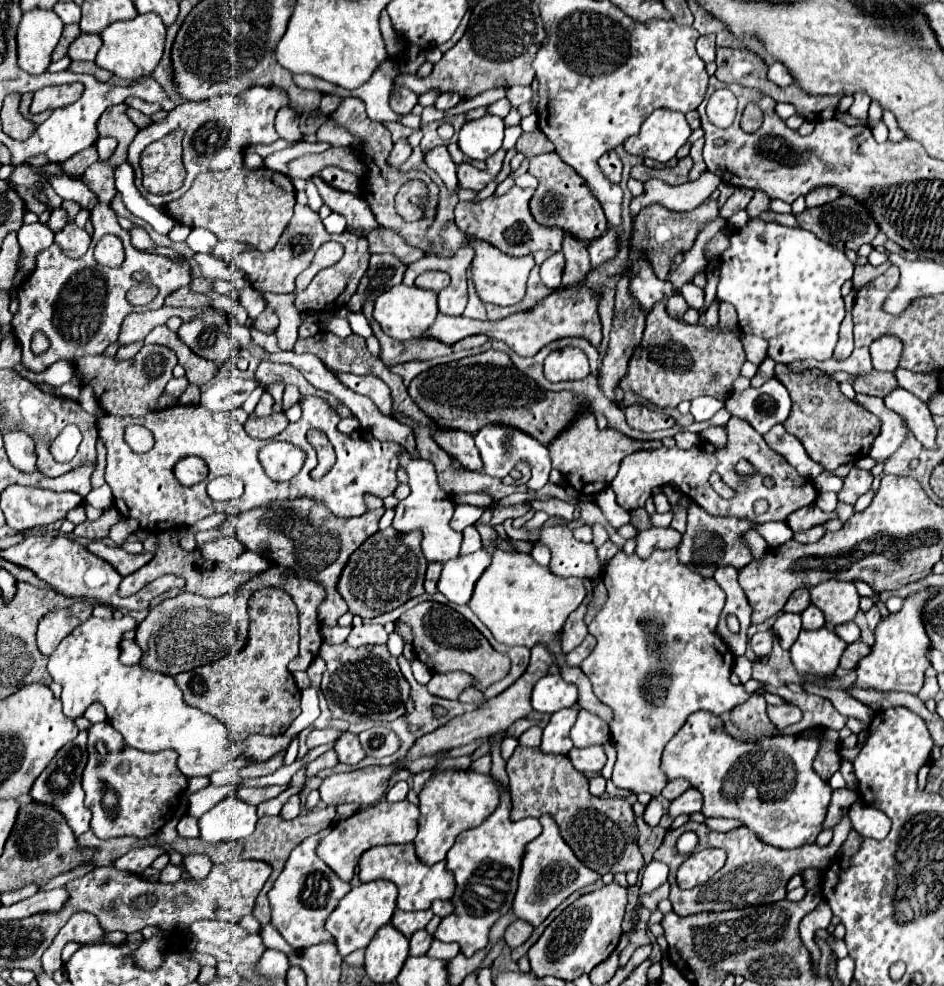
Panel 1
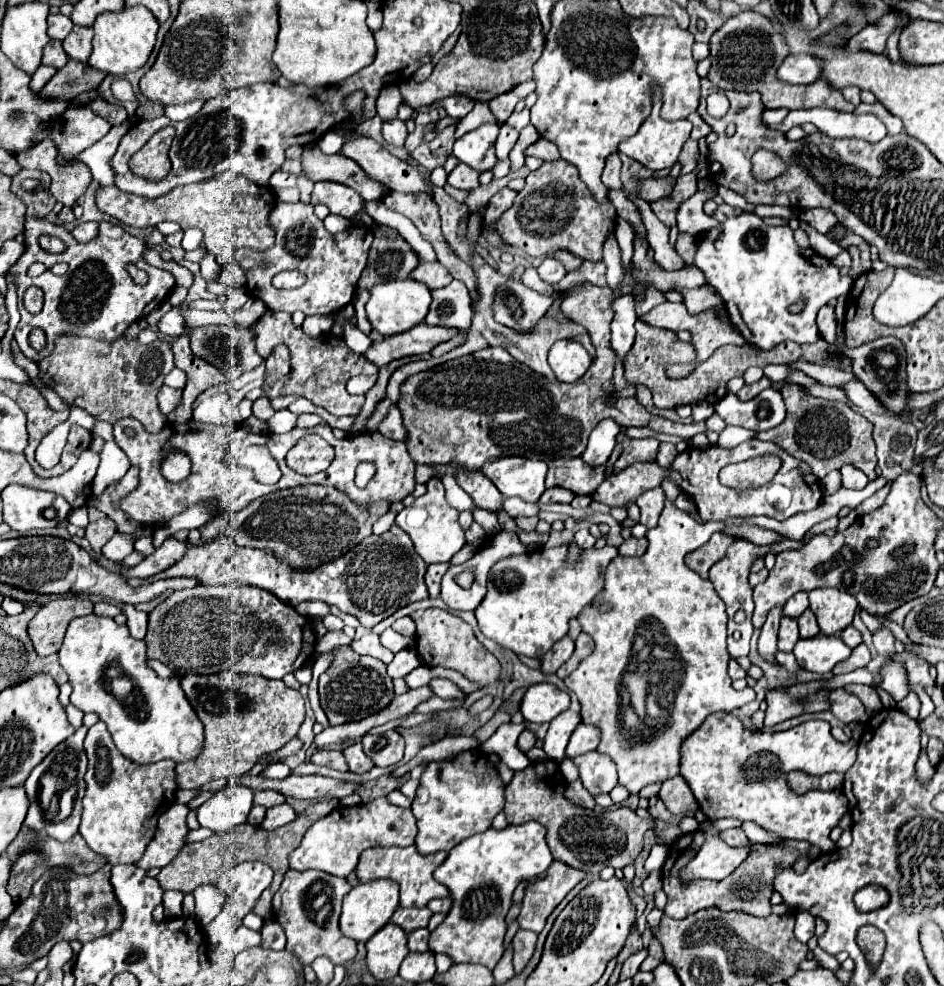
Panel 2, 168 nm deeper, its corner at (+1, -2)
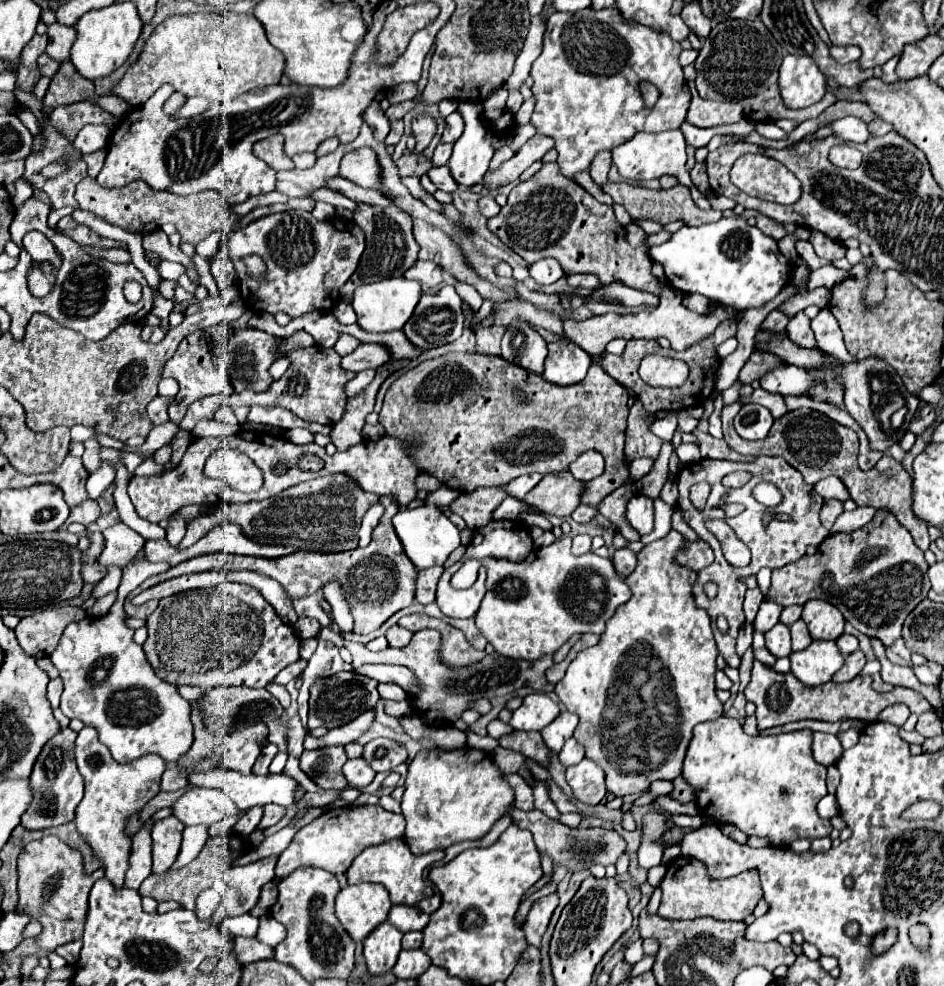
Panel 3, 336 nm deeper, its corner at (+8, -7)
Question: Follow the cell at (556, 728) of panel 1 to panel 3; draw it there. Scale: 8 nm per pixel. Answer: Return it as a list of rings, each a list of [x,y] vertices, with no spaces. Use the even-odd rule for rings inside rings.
[[[562,711],[548,727],[542,729],[542,737],[544,737],[546,747],[552,753],[560,753],[566,739],[572,737],[576,725],[578,725],[578,715],[574,715],[570,711]]]

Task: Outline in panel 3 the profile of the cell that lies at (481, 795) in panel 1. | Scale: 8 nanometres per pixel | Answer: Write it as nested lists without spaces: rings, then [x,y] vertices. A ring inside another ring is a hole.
[[[462,747],[462,749],[454,749],[454,751],[444,751],[444,749],[418,751],[418,755],[408,765],[408,775],[406,775],[404,787],[406,787],[406,791],[404,791],[404,797],[400,803],[402,815],[406,819],[404,841],[408,843],[408,847],[414,855],[422,855],[432,849],[446,849],[446,847],[450,847],[454,843],[462,843],[462,841],[482,839],[492,829],[492,825],[514,803],[514,789],[504,779],[498,765],[494,763],[494,759],[488,753],[470,749],[470,747]]]

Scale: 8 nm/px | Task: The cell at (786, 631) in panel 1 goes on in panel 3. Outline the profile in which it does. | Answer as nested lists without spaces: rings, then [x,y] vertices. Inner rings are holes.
[[[778,623],[770,631],[766,631],[766,649],[774,657],[788,657],[792,653],[792,649],[790,649],[790,629],[784,623]]]

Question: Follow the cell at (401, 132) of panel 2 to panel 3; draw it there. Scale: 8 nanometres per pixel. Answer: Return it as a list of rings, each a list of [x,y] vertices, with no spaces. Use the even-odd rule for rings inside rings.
[[[372,101],[372,103],[366,107],[366,111],[362,113],[362,119],[364,119],[364,123],[370,125],[370,129],[374,131],[374,137],[376,137],[378,141],[384,141],[384,139],[386,139],[386,135],[388,135],[388,131],[390,131],[390,123],[388,123],[384,111],[380,109],[378,101]]]

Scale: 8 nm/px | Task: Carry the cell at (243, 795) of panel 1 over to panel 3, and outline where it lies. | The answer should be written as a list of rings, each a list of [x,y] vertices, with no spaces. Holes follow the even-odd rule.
[[[266,805],[266,807],[264,807],[264,817],[262,817],[262,821],[260,821],[260,825],[258,825],[256,829],[262,829],[262,831],[268,829],[268,827],[276,825],[284,815],[286,815],[286,809],[284,809],[284,807]]]

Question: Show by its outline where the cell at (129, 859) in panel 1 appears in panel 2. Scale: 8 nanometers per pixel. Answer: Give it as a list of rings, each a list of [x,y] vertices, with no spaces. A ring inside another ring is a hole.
[[[173,804],[159,818],[157,834],[149,842],[149,846],[145,848],[143,856],[139,858],[139,862],[137,862],[139,868],[143,868],[143,870],[155,868],[155,866],[163,868],[165,864],[169,864],[177,856],[177,850],[181,850],[181,846],[185,844],[187,814],[189,814],[187,804]]]

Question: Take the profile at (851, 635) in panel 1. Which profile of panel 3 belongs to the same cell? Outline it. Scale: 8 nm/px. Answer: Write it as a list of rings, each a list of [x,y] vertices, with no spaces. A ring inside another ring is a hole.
[[[840,635],[840,637],[836,639],[836,645],[838,645],[838,649],[842,651],[842,655],[848,657],[850,653],[854,653],[854,651],[858,649],[858,639],[856,639],[854,635]]]

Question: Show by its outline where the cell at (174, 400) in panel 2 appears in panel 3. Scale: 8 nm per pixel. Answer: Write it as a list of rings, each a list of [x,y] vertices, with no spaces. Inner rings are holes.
[[[156,397],[150,405],[148,405],[148,417],[152,419],[154,425],[162,425],[168,421],[168,415],[166,415],[166,407],[170,403],[170,397]]]

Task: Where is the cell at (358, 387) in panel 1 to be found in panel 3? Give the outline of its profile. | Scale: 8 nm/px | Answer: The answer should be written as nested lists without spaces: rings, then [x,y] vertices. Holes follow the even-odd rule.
[[[366,369],[366,371],[362,371],[362,373],[358,373],[348,385],[346,385],[346,395],[348,397],[354,397],[354,395],[358,395],[358,391],[362,391],[366,385],[370,385],[370,381],[374,379],[374,369]]]

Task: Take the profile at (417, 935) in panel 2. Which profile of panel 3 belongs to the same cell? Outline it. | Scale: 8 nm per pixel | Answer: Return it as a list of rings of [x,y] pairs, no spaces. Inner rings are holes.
[[[410,931],[402,939],[402,949],[418,949],[422,947],[422,931]]]

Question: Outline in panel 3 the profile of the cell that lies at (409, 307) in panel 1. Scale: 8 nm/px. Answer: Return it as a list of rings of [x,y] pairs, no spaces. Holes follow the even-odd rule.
[[[404,277],[398,279],[382,279],[378,283],[368,283],[368,285],[360,285],[354,291],[354,299],[352,299],[352,307],[356,311],[358,317],[358,325],[366,331],[392,331],[392,329],[402,329],[402,323],[406,323],[406,319],[410,319],[414,307],[418,305],[418,299],[422,297],[420,291],[420,283],[418,281],[408,281]]]

